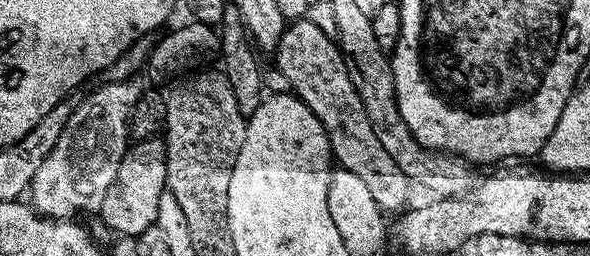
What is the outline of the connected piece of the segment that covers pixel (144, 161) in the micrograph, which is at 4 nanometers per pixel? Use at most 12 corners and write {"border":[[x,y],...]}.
{"border":[[133,141],[99,218],[113,235],[154,228],[165,142]]}

